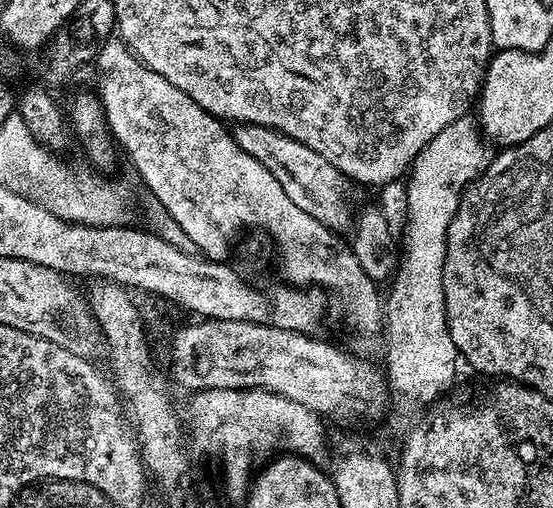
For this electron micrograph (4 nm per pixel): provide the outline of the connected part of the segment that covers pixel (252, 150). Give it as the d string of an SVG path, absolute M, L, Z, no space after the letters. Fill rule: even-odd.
M248 124L233 129L234 141L256 162L260 162L270 171L272 178L284 186L284 194L304 210L304 214L312 214L316 222L335 230L349 229L352 224L352 212L350 216L350 200L346 197L347 177L342 175L332 162L320 158L316 150L308 150L300 142L293 140L291 136L285 136L274 128L265 128L259 124ZM350 224L350 225L349 225Z

